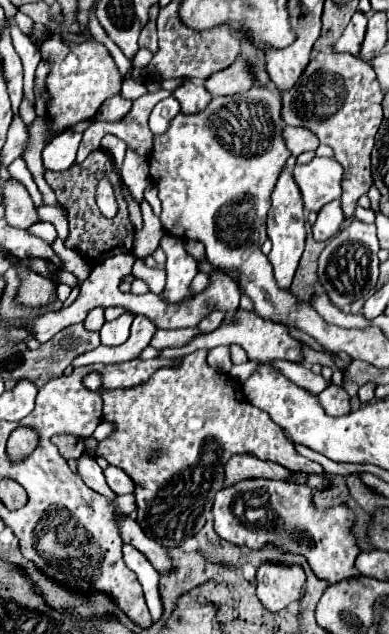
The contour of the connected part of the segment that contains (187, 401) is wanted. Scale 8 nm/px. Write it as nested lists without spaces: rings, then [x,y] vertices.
[[[195,350],[183,358],[177,358],[173,366],[161,366],[151,374],[151,384],[139,384],[133,388],[119,388],[103,392],[103,418],[115,424],[111,438],[99,442],[97,454],[105,456],[109,464],[123,468],[131,480],[137,484],[137,522],[143,532],[159,544],[169,548],[179,546],[185,538],[195,536],[211,512],[215,492],[223,488],[225,464],[233,454],[249,452],[261,456],[261,460],[271,460],[283,464],[289,470],[303,470],[311,474],[321,474],[323,468],[317,462],[311,462],[299,456],[293,448],[293,442],[285,432],[269,418],[267,412],[247,404],[243,394],[237,394],[239,384],[231,380],[229,374],[217,372],[207,362],[207,350]]]

